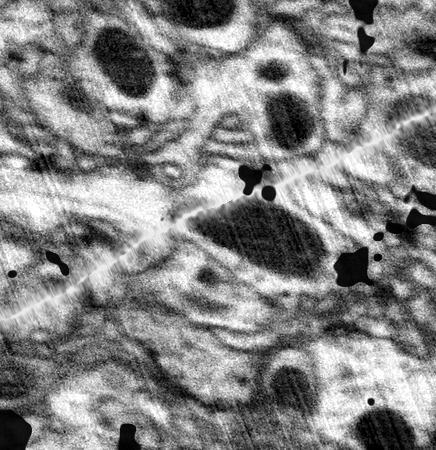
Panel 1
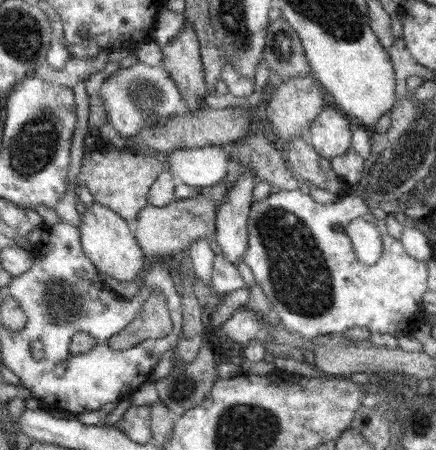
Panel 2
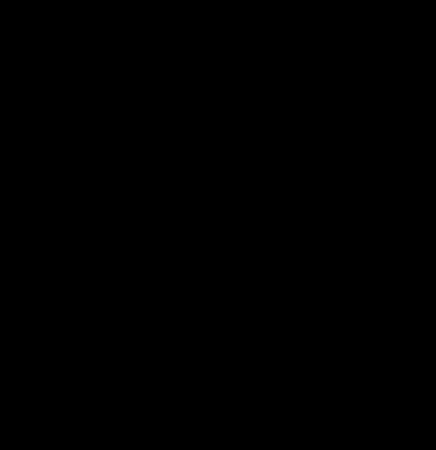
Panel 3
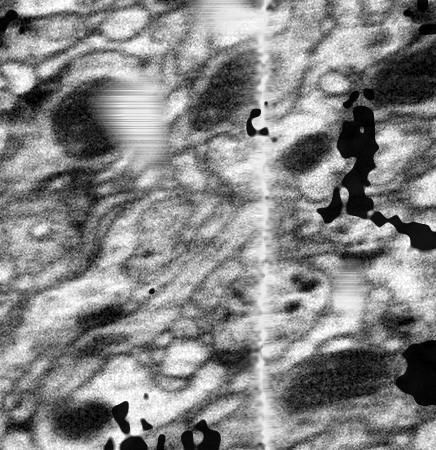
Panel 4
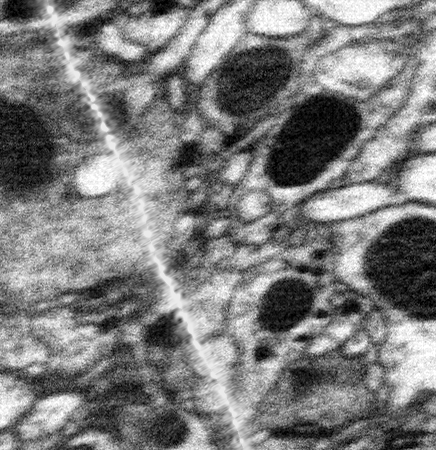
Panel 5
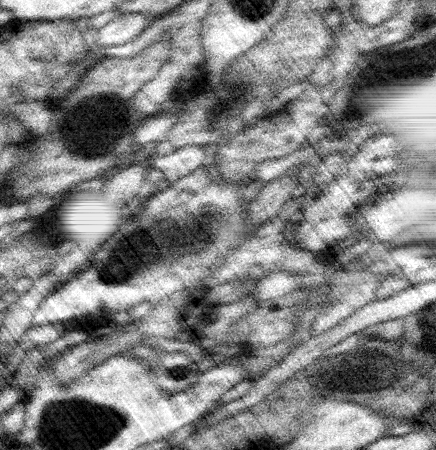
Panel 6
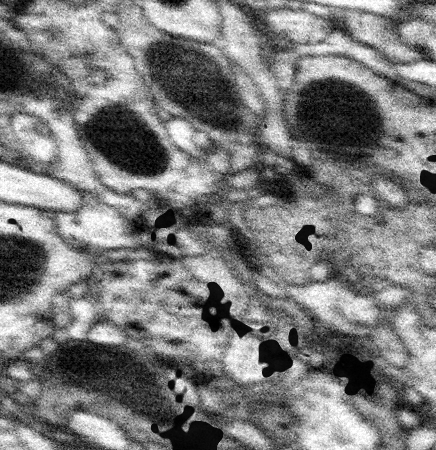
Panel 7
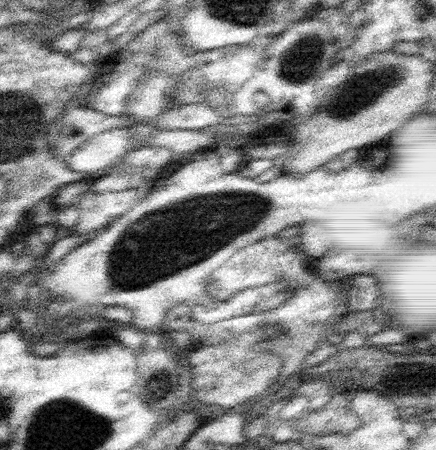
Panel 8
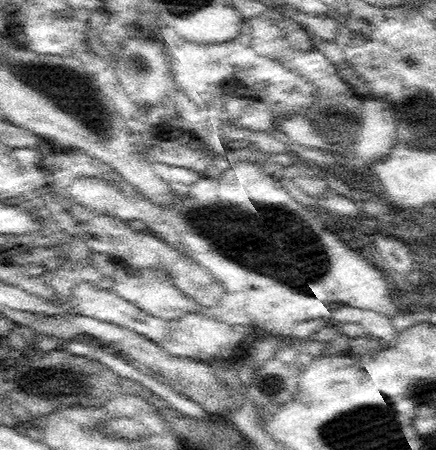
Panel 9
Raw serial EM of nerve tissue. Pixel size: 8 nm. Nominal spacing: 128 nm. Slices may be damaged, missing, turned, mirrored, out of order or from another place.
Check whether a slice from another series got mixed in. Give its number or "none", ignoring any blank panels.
2

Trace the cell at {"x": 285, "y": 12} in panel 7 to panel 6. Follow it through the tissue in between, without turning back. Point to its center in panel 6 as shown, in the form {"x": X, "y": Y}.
{"x": 124, "y": 27}

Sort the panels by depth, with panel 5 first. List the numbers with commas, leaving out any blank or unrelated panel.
5, 7, 4, 6, 9, 8, 1

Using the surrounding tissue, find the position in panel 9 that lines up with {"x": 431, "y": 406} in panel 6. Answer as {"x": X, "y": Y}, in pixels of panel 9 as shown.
{"x": 8, "y": 413}

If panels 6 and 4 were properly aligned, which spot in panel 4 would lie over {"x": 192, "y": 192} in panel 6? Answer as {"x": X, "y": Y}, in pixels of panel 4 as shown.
{"x": 192, "y": 187}

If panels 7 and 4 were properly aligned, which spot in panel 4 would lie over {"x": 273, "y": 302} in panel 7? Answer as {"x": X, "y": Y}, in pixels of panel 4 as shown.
{"x": 162, "y": 297}

